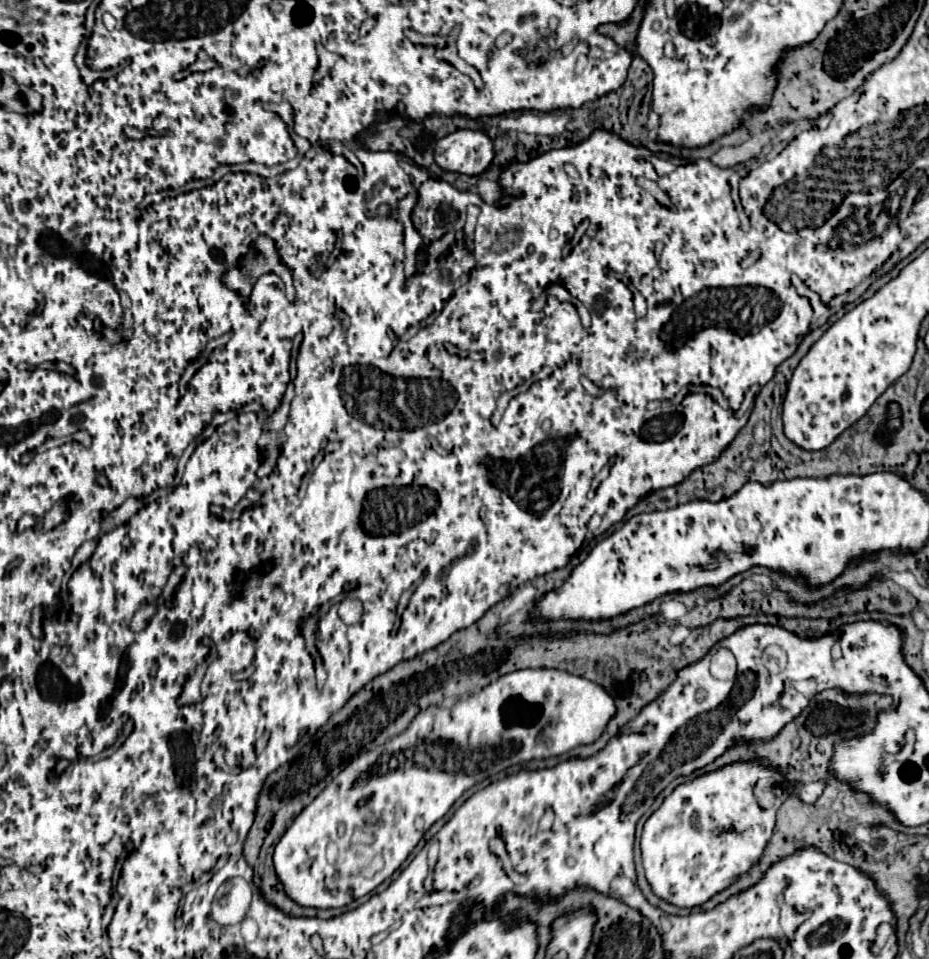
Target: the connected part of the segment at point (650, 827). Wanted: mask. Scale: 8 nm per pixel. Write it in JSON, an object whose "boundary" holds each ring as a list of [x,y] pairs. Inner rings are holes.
{"boundary":[[[760,760],[732,762],[714,772],[700,774],[694,780],[676,786],[672,794],[664,798],[660,808],[652,812],[652,816],[646,820],[642,838],[640,838],[642,866],[646,870],[646,880],[650,882],[656,896],[682,908],[700,906],[708,898],[712,898],[716,892],[724,890],[738,874],[750,870],[760,860],[762,850],[772,836],[774,816],[776,816],[776,808],[764,812],[756,806],[754,796],[752,796],[752,788],[756,780],[764,776],[764,772],[770,772],[770,768],[764,766]],[[764,822],[770,824],[770,832],[758,830],[758,826],[764,826]],[[714,826],[726,826],[728,830],[718,838],[710,834]]]}

